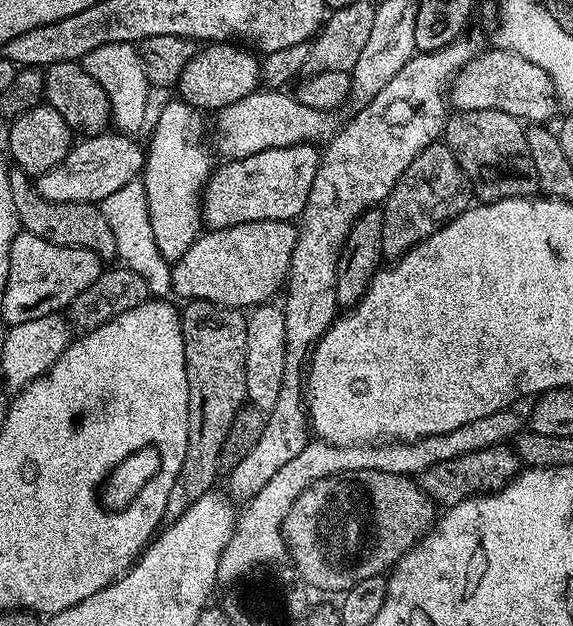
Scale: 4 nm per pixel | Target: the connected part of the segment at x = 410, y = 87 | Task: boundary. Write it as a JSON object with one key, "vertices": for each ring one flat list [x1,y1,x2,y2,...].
{"vertices":[[460,37,455,42,450,43,447,47,442,47,436,51,423,51,416,53,409,62,407,62,401,69,401,73,397,73,397,77,393,77,393,81,389,81,389,85,385,85,385,89,381,89,381,93,377,93,377,97,367,100,358,108,359,112,348,121,347,124,342,124,341,129,336,130,331,135,329,142,322,148,319,157,319,168,317,169,317,177,313,177,313,189,309,189,309,201,305,201,305,209,302,215,297,220,297,230,299,232,299,240,293,251,291,258,291,274,288,275,285,284,285,296,287,300,281,303,283,312,285,313,285,377,281,381,281,394,277,397,277,405,273,405,271,411,266,412,263,421,263,432,261,433,261,441,257,441,257,445,253,445,253,449,249,449,246,457,241,457,241,461,237,461,235,467,230,468,227,479,226,490,229,492,232,500,246,501,251,499,260,491,265,489,265,485,269,481,269,477,273,477,273,473,277,473,277,469,281,469,281,465,285,465,285,461,293,461,293,457,297,457,297,453,301,453,301,449,305,449,309,442,309,416,307,414,307,405,305,402,305,371,304,368,308,366,309,356,313,350,313,345,319,342,319,338,330,329,331,324,335,322,337,316,341,311,341,304,337,297,337,265,339,264,339,254,345,245,345,241,349,237,351,227,355,224,355,219,361,213,378,208,389,197,389,193,393,189,393,185,397,185,397,177,401,177,401,173,405,173,405,169,409,169,409,165,413,165,413,157,417,157,417,153,424,151,431,143,436,142,444,134,445,120,449,115,449,88,451,81,454,79,456,73,462,69,470,59,474,59,477,54,477,47,467,40,467,37]]}

